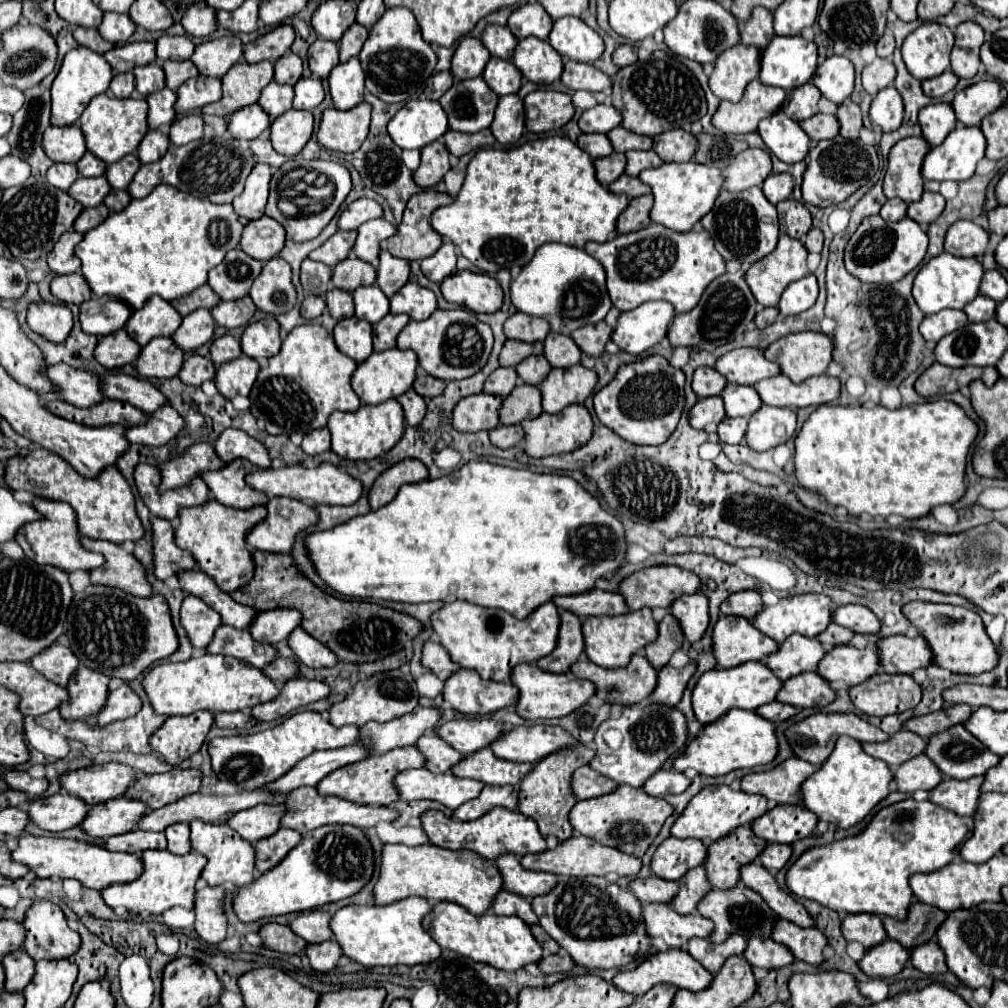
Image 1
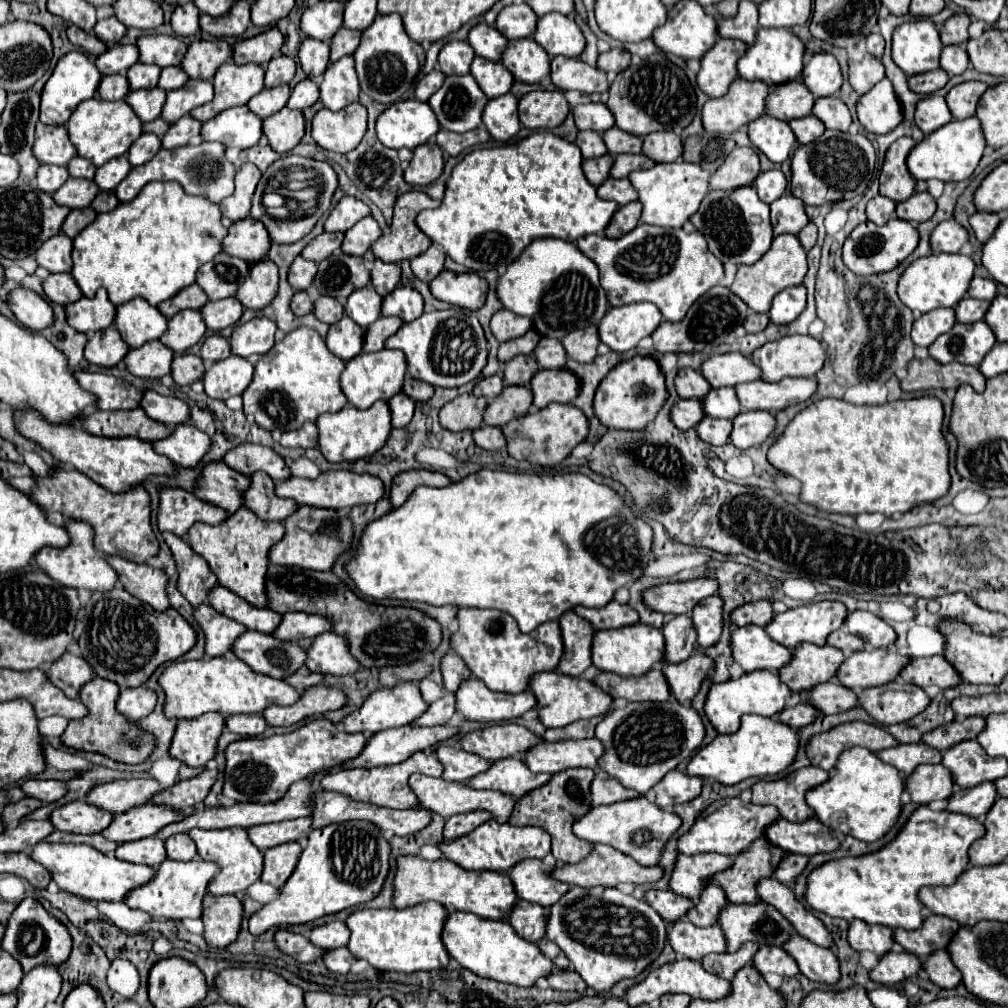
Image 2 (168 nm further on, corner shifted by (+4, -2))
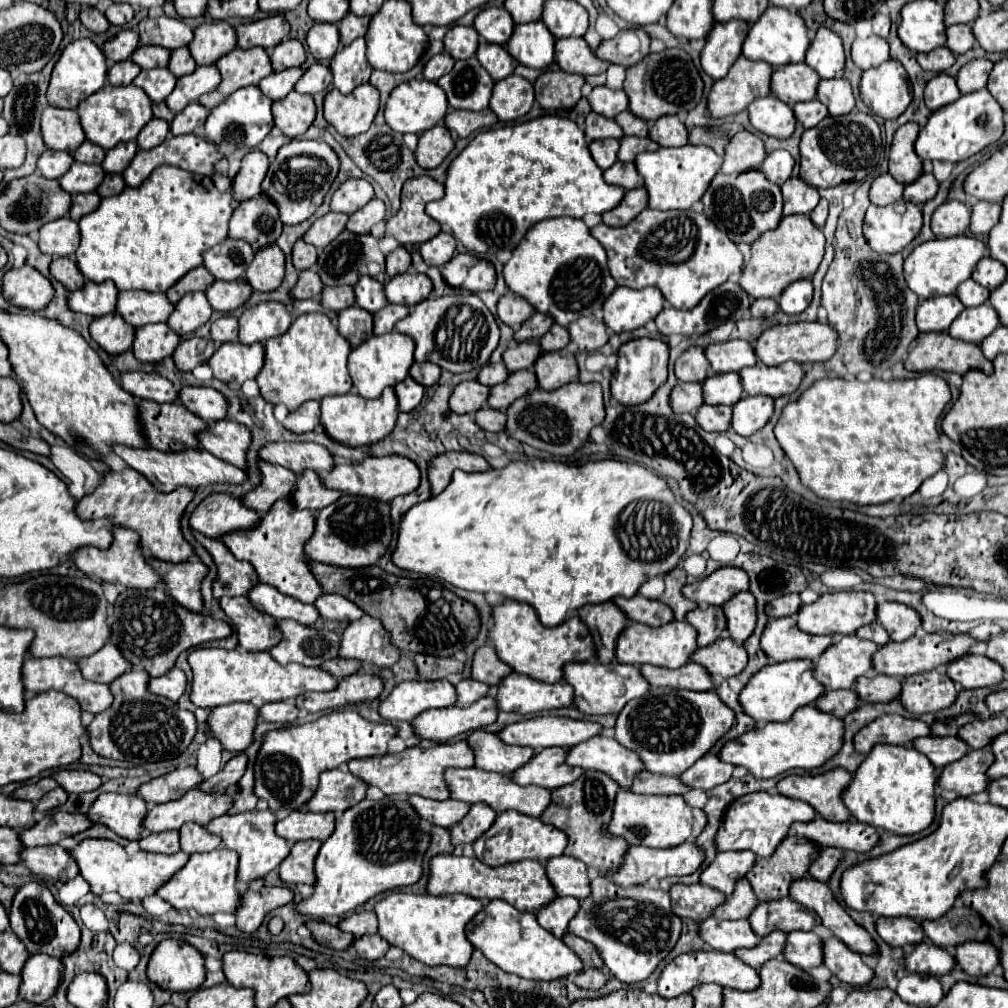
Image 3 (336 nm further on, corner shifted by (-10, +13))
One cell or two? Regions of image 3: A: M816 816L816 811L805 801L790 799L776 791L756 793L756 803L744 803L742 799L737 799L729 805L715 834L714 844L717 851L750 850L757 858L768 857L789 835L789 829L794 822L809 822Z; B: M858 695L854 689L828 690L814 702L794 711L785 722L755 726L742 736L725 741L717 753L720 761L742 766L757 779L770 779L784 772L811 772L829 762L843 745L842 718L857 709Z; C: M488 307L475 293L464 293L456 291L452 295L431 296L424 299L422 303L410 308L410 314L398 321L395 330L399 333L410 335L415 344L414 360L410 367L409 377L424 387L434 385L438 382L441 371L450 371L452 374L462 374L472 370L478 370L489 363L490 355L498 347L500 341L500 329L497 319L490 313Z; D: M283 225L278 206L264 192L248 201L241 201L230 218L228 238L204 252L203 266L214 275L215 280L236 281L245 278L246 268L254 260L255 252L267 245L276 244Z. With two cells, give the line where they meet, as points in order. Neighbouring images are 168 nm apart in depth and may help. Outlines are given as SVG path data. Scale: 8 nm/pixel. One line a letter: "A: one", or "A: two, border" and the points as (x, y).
A: one
B: two, border (813, 706), (827, 712), (841, 718)
C: two, border (415, 362), (434, 362), (442, 370)
D: two, border (228, 238), (245, 240), (254, 252)

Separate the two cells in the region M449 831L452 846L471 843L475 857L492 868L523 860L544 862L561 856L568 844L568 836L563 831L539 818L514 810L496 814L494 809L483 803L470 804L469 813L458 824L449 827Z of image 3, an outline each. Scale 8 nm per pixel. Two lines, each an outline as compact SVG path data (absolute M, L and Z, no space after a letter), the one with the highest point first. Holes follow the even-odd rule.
M470 804L469 813L458 824L449 827L452 846L478 840L494 824L496 817L497 814L489 805Z
M508 810L497 814L494 824L471 844L478 860L492 868L499 868L499 865L513 864L515 861L544 862L552 857L561 856L568 844L568 836L553 825L542 822L539 818Z

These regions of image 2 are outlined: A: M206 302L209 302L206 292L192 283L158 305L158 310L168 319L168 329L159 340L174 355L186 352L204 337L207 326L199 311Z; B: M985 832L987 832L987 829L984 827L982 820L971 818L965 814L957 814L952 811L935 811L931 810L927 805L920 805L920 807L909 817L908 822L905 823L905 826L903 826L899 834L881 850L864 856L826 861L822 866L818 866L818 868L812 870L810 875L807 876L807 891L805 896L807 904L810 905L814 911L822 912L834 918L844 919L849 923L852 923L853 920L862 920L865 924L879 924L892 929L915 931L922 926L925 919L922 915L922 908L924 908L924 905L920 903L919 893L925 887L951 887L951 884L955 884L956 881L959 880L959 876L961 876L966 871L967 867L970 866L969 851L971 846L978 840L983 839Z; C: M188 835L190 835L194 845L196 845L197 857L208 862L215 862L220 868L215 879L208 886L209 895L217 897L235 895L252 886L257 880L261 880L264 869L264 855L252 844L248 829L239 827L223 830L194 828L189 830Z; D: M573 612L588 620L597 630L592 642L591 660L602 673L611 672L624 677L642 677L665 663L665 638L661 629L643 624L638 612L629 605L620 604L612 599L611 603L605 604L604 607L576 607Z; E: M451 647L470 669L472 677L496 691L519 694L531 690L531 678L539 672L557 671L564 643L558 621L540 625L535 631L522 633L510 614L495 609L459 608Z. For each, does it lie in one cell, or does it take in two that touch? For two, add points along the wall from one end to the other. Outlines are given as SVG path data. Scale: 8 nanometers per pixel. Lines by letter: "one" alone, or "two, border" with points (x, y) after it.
A: two, border (199, 310), (184, 308), (168, 319)
B: one
C: one
D: two, border (641, 621), (631, 625), (599, 629), (597, 631)
E: one

